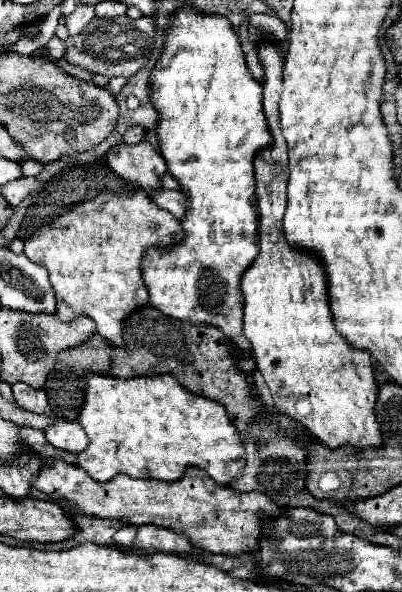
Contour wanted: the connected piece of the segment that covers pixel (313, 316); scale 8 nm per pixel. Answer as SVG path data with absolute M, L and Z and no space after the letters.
M260 45L258 49L260 63L264 65L264 113L270 125L270 133L274 137L274 145L258 153L254 161L256 169L256 197L258 197L258 235L260 235L260 255L252 263L252 267L242 275L242 295L244 295L244 335L252 343L256 369L262 373L266 385L270 387L274 405L280 413L300 421L314 439L330 449L352 447L356 451L378 449L382 445L380 425L374 415L376 399L378 399L378 383L374 375L374 365L370 353L356 353L356 349L348 349L348 343L336 333L328 297L326 297L326 273L324 267L318 265L318 259L306 251L292 249L286 243L282 217L286 211L286 153L284 153L284 137L280 135L280 117L278 117L278 99L282 93L282 45Z

